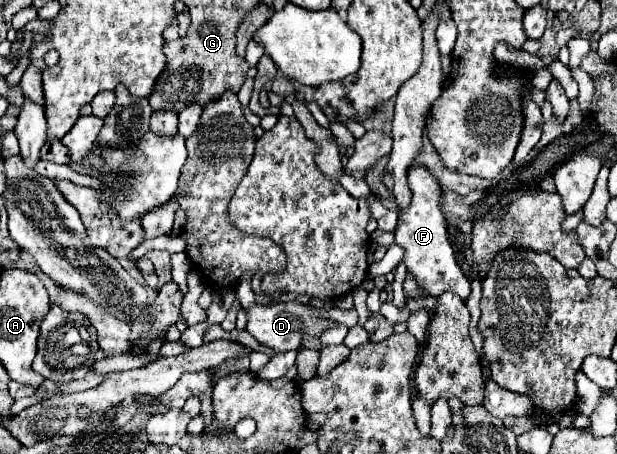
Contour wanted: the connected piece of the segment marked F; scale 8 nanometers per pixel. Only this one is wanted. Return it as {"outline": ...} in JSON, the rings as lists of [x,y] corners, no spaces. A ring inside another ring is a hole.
{"outline":[[[411,165],[407,179],[413,199],[409,209],[401,217],[399,227],[395,229],[395,243],[399,243],[405,249],[403,261],[407,269],[415,275],[419,287],[423,287],[427,293],[437,297],[443,291],[451,291],[453,295],[459,295],[463,301],[467,301],[471,293],[471,285],[455,261],[455,253],[447,237],[447,223],[441,211],[441,197],[445,189],[439,185],[435,175],[423,165]]]}

